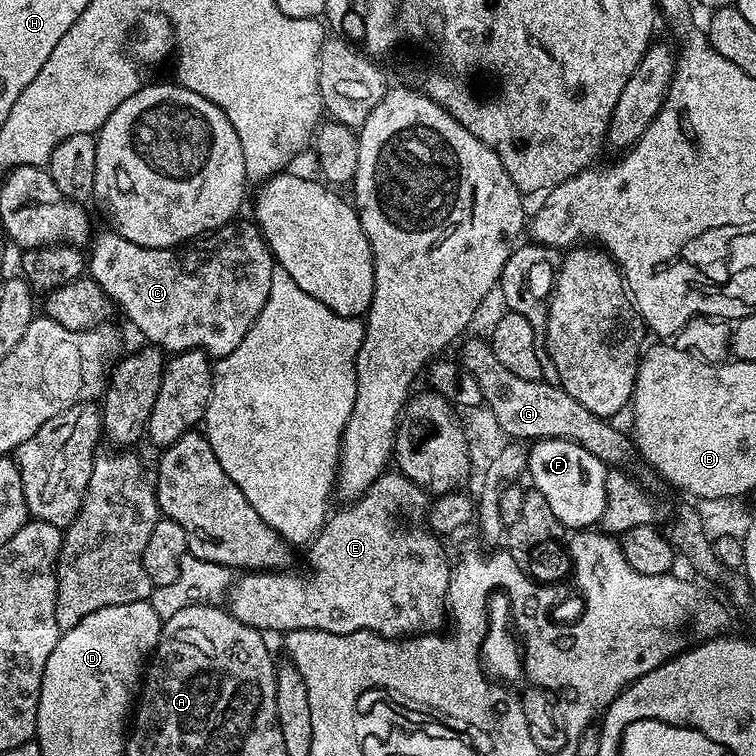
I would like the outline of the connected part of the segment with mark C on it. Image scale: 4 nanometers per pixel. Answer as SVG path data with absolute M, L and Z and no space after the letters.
M233 222L226 224L223 228L218 228L215 232L205 235L203 238L197 238L189 243L174 248L147 248L146 246L138 246L138 242L130 242L130 238L122 238L114 231L105 230L101 236L99 233L99 235L91 241L90 249L92 248L92 253L89 251L86 256L86 272L87 275L91 276L94 282L98 282L98 286L102 286L102 290L111 298L113 305L115 305L119 311L120 308L124 311L125 318L148 339L145 341L147 341L149 345L163 348L165 353L168 354L200 348L203 352L207 352L209 357L219 358L230 354L230 350L235 350L238 346L238 342L242 342L242 338L246 338L250 326L254 326L258 314L262 314L262 306L266 306L266 302L270 298L270 278L272 277L274 267L272 251L268 249L264 235L260 232L259 224L255 222L249 222L249 224L240 223L241 222Z

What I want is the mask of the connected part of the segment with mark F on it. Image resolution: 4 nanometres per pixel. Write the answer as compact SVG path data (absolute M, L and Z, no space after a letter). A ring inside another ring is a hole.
M562 438L535 441L527 451L527 456L526 472L529 477L532 475L531 487L538 494L542 494L542 498L546 498L550 511L554 513L554 518L558 518L558 522L563 524L565 529L588 530L603 521L606 510L606 478L610 471L609 465L594 458L594 454L590 454L590 450Z

